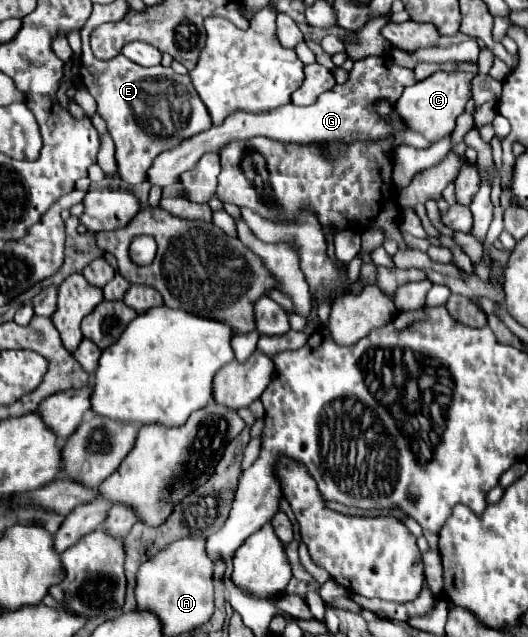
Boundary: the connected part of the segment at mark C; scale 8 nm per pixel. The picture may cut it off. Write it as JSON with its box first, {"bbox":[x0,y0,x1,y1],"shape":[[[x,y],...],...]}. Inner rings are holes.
{"bbox":[396,70,476,142],"shape":[[[438,70],[426,80],[420,80],[414,86],[408,86],[400,96],[400,100],[396,102],[396,112],[402,116],[404,124],[410,130],[420,132],[430,142],[436,142],[454,130],[456,118],[464,112],[466,102],[472,98],[470,82],[474,76],[476,74],[464,72],[464,70],[452,70],[452,72]]]}

